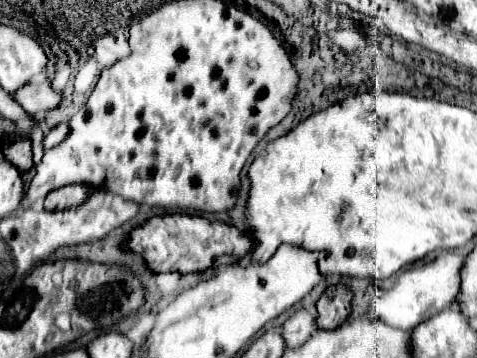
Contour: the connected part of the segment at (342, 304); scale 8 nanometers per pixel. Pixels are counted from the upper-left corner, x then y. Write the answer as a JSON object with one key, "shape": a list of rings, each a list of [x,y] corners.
{"shape":[[[335,284],[325,290],[317,302],[317,326],[335,330],[351,312],[351,290],[345,284]]]}

